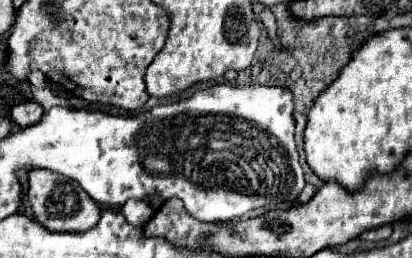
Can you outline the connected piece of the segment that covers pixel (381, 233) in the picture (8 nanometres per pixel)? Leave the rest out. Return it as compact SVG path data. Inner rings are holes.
M384 225L384 227L362 233L360 239L364 239L364 241L382 241L382 239L388 239L390 235L392 235L392 225Z

